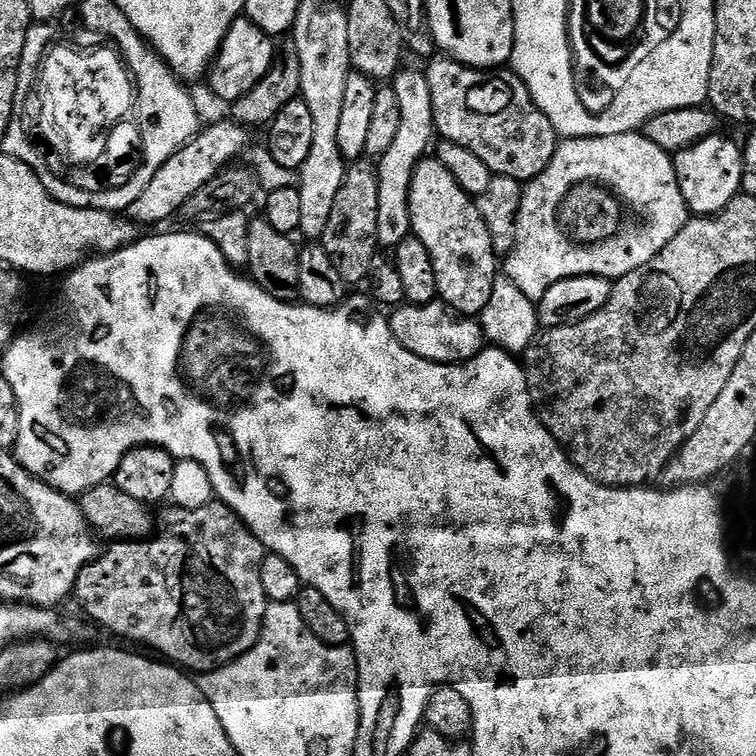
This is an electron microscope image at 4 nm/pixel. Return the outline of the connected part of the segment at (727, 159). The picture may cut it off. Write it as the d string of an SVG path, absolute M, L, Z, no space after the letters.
M723 134L708 136L702 142L675 153L678 190L686 202L689 213L696 218L716 216L734 197L741 195L744 186L744 154L741 145L727 140Z

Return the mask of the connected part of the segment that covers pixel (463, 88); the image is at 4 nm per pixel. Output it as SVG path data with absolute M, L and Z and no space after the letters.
M451 58L427 61L434 122L444 140L478 154L493 174L521 182L533 180L554 158L558 137L550 118L532 100L528 87L511 70L469 68Z

